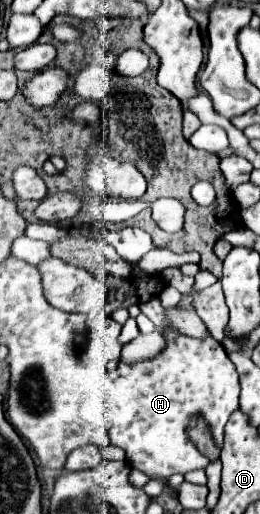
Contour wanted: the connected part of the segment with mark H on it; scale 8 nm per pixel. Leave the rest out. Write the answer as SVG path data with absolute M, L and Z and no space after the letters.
M182 335L176 343L168 343L166 353L158 357L158 361L148 361L146 365L118 365L114 373L108 375L106 381L106 399L104 399L104 417L108 419L108 431L112 437L112 445L126 451L126 463L134 469L140 469L150 479L168 479L174 473L188 473L194 469L206 469L210 463L208 457L202 457L192 441L186 437L186 427L194 427L196 415L202 415L212 431L214 441L222 447L224 425L230 415L238 409L240 397L240 381L234 363L228 359L224 347L210 337L210 341L198 341L194 337Z

